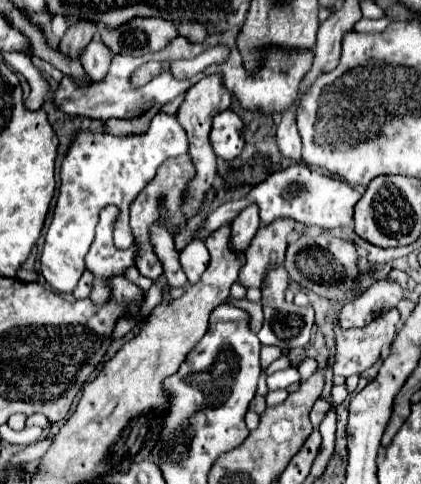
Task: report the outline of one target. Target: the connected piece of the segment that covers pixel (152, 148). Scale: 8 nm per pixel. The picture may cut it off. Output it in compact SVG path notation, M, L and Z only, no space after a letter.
M157 113L145 135L117 137L111 133L77 131L69 151L61 163L61 187L53 211L53 221L45 235L45 245L40 258L40 273L45 281L63 293L71 293L85 271L85 255L95 239L95 225L99 211L105 205L119 205L113 235L115 246L129 248L134 236L129 224L129 206L155 177L157 167L169 159L187 153L189 143L183 127L175 115Z

